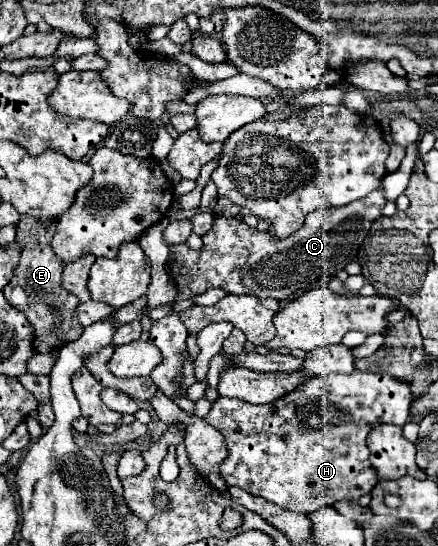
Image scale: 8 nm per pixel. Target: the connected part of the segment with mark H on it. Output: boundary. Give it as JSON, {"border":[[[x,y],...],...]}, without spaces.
{"border":[[[354,372],[350,376],[330,374],[308,378],[300,390],[292,390],[292,394],[284,394],[284,398],[278,398],[268,406],[252,406],[250,402],[220,396],[204,420],[224,436],[228,456],[220,464],[220,474],[228,486],[238,486],[244,492],[266,498],[286,510],[310,514],[312,510],[332,506],[338,500],[356,502],[374,488],[378,478],[368,462],[370,450],[366,446],[366,436],[372,426],[378,424],[404,426],[410,420],[410,404],[412,394],[404,380],[388,374]]]}

